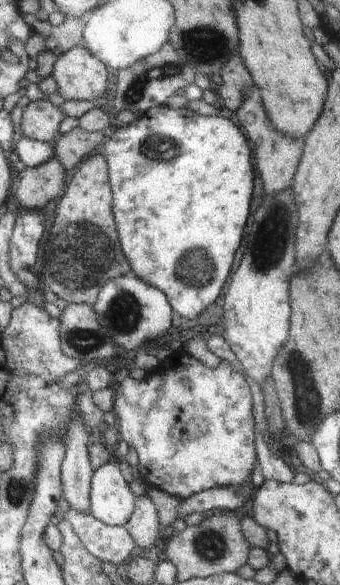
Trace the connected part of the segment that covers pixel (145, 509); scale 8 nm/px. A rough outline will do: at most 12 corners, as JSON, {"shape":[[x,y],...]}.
{"shape":[[139,498],[124,527],[143,551],[159,538],[159,520],[151,499]]}

